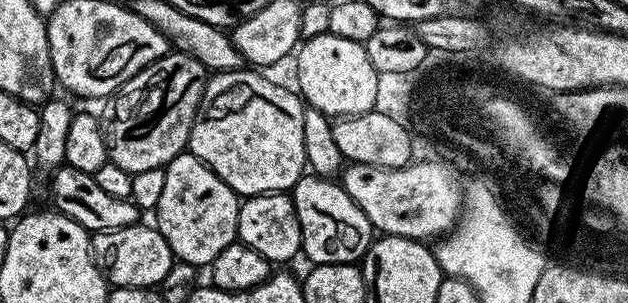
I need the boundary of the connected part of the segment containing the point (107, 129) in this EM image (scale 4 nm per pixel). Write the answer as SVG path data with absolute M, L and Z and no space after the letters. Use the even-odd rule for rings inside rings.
M173 51L159 61L147 65L135 77L131 77L121 88L108 96L106 105L99 111L99 122L103 141L107 145L108 162L119 165L128 175L143 173L143 169L166 167L175 156L188 148L189 134L197 112L201 109L201 98L205 92L207 72L195 57L187 57L182 51Z

